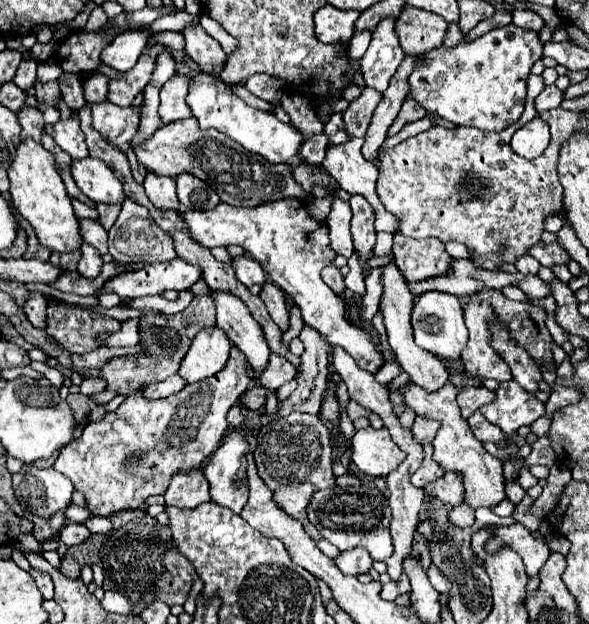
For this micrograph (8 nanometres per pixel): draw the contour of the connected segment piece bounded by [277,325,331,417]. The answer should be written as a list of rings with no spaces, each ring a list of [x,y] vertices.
[[[303,325],[299,339],[305,345],[305,351],[301,355],[301,365],[295,375],[297,389],[291,393],[291,397],[283,403],[279,403],[279,415],[285,417],[293,411],[307,411],[315,413],[319,411],[321,395],[325,391],[327,383],[327,355],[329,355],[329,341],[311,325]]]

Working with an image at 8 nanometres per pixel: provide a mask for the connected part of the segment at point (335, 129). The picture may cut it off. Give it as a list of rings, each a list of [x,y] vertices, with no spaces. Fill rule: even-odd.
[[[341,113],[331,115],[331,119],[325,125],[325,135],[333,145],[341,145],[341,143],[349,141],[349,133],[345,129],[345,121],[343,121]]]

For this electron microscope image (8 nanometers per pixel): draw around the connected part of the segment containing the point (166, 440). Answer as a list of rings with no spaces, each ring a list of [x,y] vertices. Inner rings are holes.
[[[231,347],[231,355],[223,371],[209,379],[203,379],[201,383],[185,385],[185,389],[167,399],[147,399],[143,395],[143,385],[127,393],[127,399],[115,411],[107,413],[105,419],[83,427],[81,437],[59,451],[53,469],[67,475],[73,481],[75,489],[85,495],[91,515],[109,517],[113,513],[139,509],[147,501],[147,497],[165,495],[173,475],[197,469],[203,463],[203,459],[219,447],[227,431],[227,413],[237,403],[241,393],[247,391],[249,383],[251,375],[249,365],[245,363],[245,355],[241,355],[237,347]]]

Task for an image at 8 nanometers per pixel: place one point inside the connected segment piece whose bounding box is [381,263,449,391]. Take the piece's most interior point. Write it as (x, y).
(426, 370)

